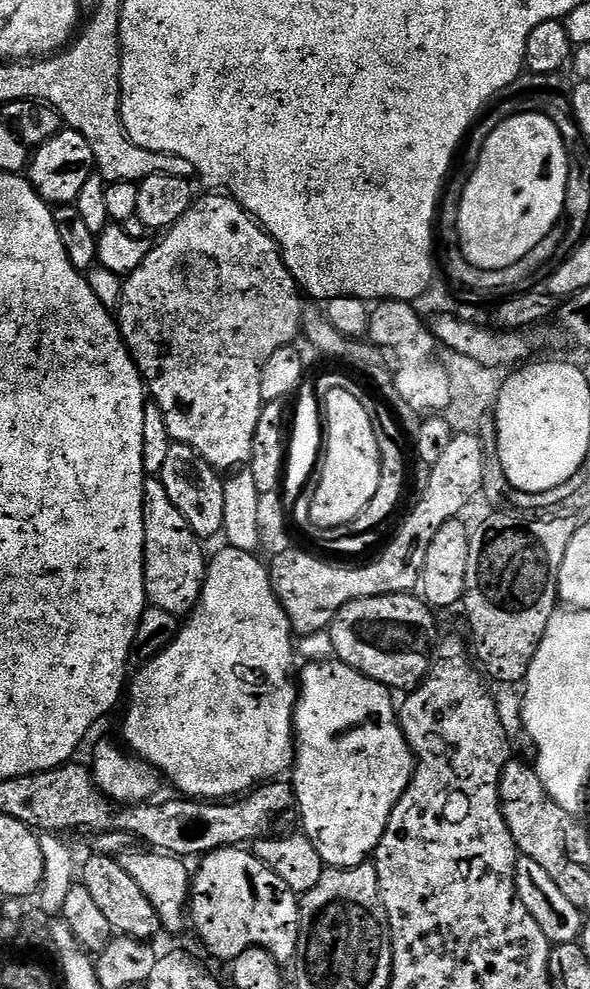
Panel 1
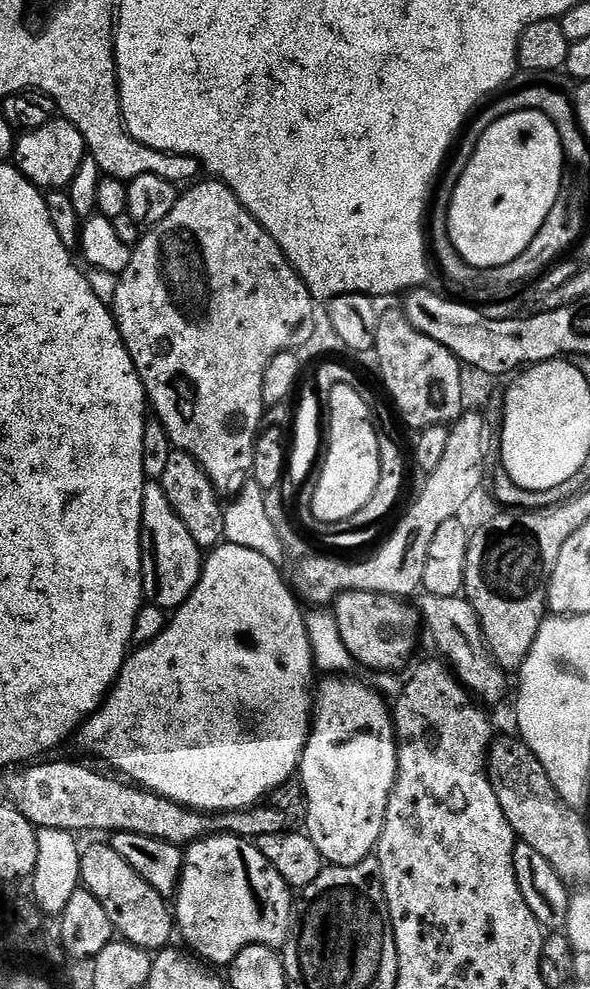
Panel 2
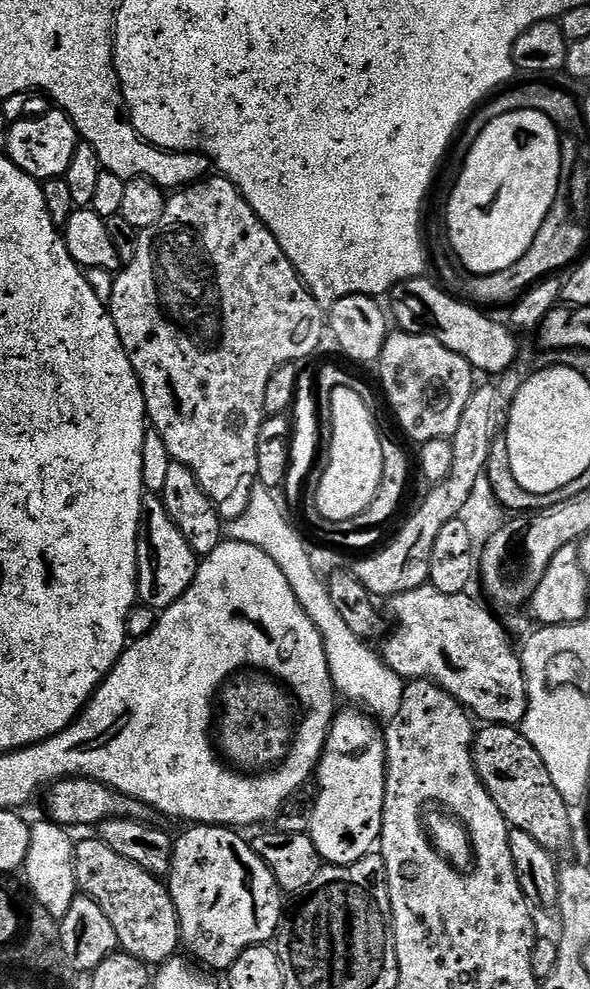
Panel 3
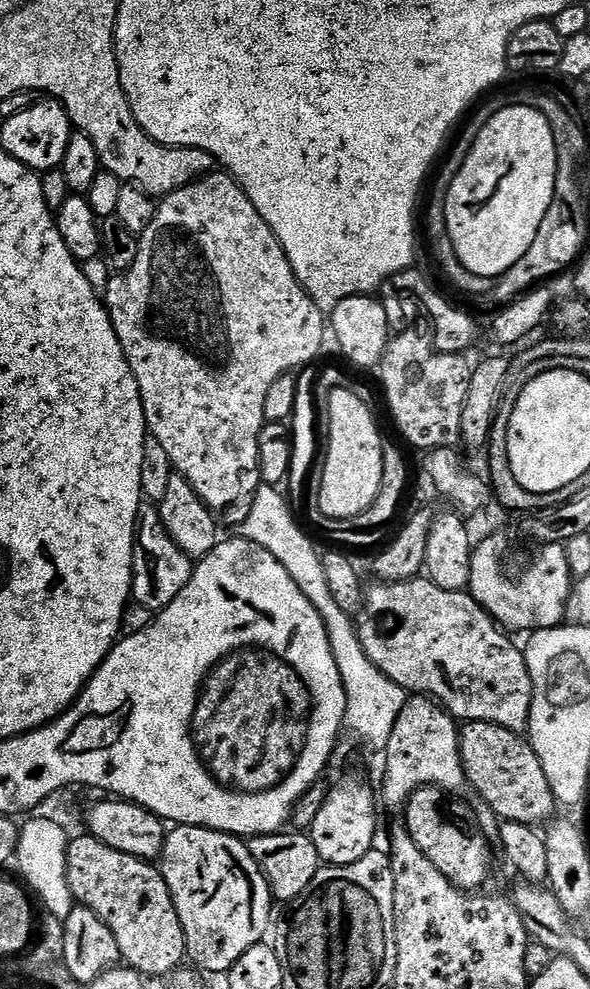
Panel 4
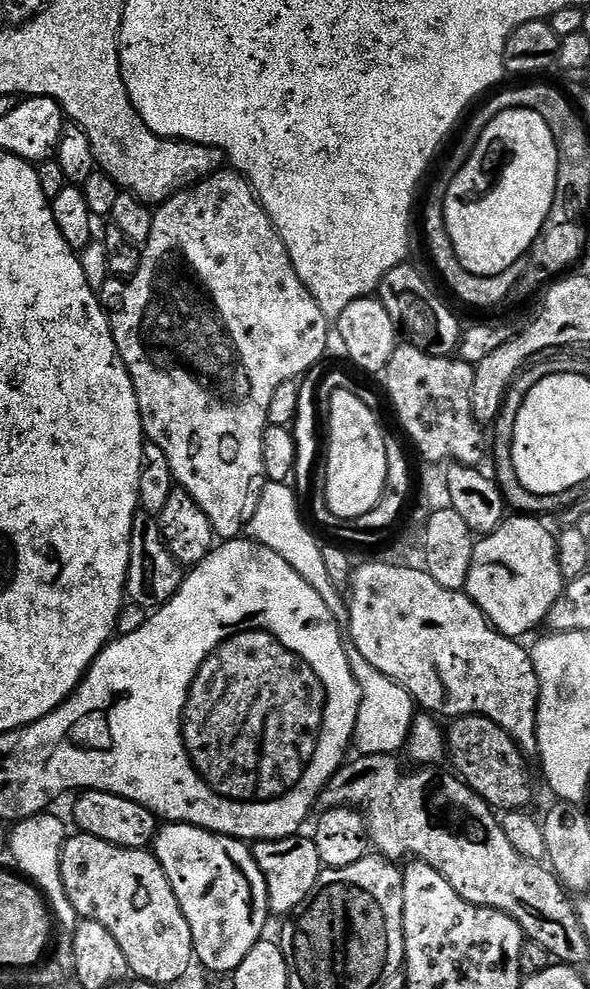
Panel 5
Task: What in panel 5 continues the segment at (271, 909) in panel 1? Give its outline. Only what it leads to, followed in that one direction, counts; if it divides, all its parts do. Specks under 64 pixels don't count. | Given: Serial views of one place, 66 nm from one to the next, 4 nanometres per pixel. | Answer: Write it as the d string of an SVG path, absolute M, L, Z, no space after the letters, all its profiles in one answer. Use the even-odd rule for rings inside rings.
M168 822L157 831L154 855L174 890L174 898L178 898L178 906L182 906L182 914L186 914L186 922L190 922L195 959L209 973L235 973L242 958L246 958L246 954L250 954L250 950L254 950L254 946L265 935L264 927L270 917L266 882L258 862L252 856L251 847L235 836L208 832L197 824Z

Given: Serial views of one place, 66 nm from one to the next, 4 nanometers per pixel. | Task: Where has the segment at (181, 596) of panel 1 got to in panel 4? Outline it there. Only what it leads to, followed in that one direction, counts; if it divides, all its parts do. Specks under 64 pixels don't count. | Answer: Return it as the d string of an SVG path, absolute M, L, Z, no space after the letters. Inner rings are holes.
M152 502L141 503L136 530L136 557L132 563L132 600L159 614L170 606L170 602L174 602L174 598L178 598L178 594L182 594L193 571L192 557L186 555L168 533L159 507Z

